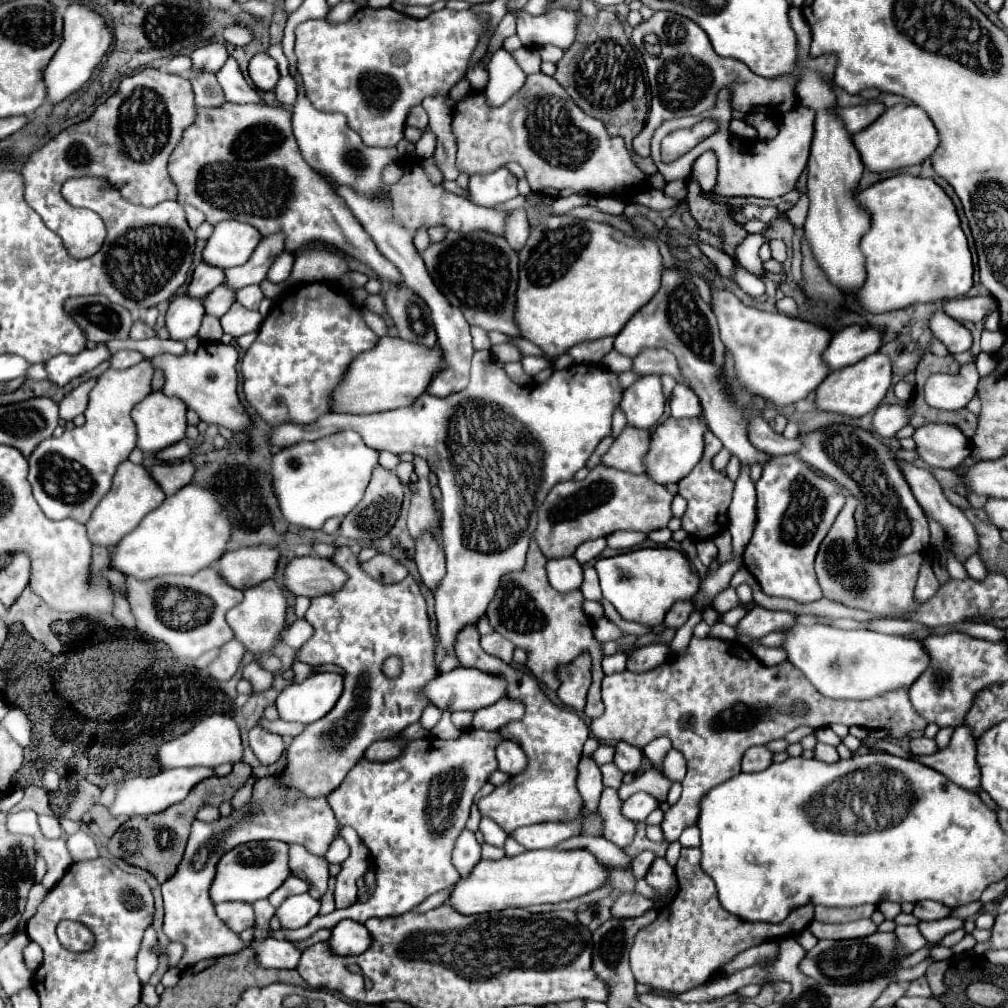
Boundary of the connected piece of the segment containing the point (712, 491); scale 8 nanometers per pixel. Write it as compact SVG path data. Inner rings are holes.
M709 430L705 432L705 450L703 450L703 458L699 460L699 464L691 470L689 476L685 476L679 482L679 496L683 496L687 500L687 510L681 518L683 522L683 530L687 530L687 534L695 536L695 538L713 538L717 534L721 534L727 528L727 508L731 502L731 492L733 492L733 482L723 474L713 470L711 460L715 456L715 452L719 452L719 438L715 438Z

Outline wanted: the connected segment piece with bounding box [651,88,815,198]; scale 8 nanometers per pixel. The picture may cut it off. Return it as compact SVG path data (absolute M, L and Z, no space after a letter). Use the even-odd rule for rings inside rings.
M723 88L719 92L719 104L715 106L715 110L711 112L703 112L699 116L685 116L685 118L675 118L675 120L667 120L663 122L651 140L651 158L655 160L659 172L663 174L665 182L673 182L673 180L687 180L687 176L691 174L691 164L695 158L699 158L705 150L715 150L717 160L719 160L719 178L717 178L717 186L715 186L715 194L719 196L757 196L757 198L777 198L783 196L785 192L795 188L795 182L799 178L799 174L803 172L803 168L807 166L809 160L811 138L813 138L813 122L815 122L815 112L807 106L799 106L793 108L791 112L787 112L787 116L783 116L781 126L779 126L779 134L773 140L747 140L747 138L737 138L729 132L729 124L733 119L731 108L731 96L727 88ZM705 118L713 118L719 128L715 134L711 134L709 138L705 138L703 142L699 142L691 152L683 154L681 158L677 158L675 162L665 164L659 156L659 148L661 148L661 140L677 128L689 128L695 126L695 122L701 122Z

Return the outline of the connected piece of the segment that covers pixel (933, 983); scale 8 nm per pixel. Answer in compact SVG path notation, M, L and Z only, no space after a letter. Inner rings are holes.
M949 960L933 962L933 964L927 968L927 980L929 980L929 986L931 986L931 990L933 990L933 996L939 996L939 994L945 992L943 974L945 974L947 968L949 968Z

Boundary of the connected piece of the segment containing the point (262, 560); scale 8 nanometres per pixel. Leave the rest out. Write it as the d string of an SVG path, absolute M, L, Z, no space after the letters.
M253 546L225 552L217 562L215 570L219 576L237 590L251 588L267 578L273 578L279 552L271 546Z

